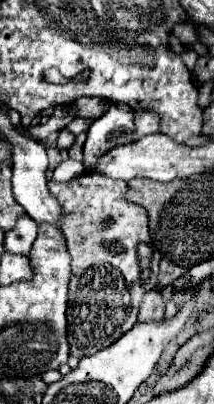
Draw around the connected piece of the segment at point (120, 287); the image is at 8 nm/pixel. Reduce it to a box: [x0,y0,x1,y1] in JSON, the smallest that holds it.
[47,171,161,359]

